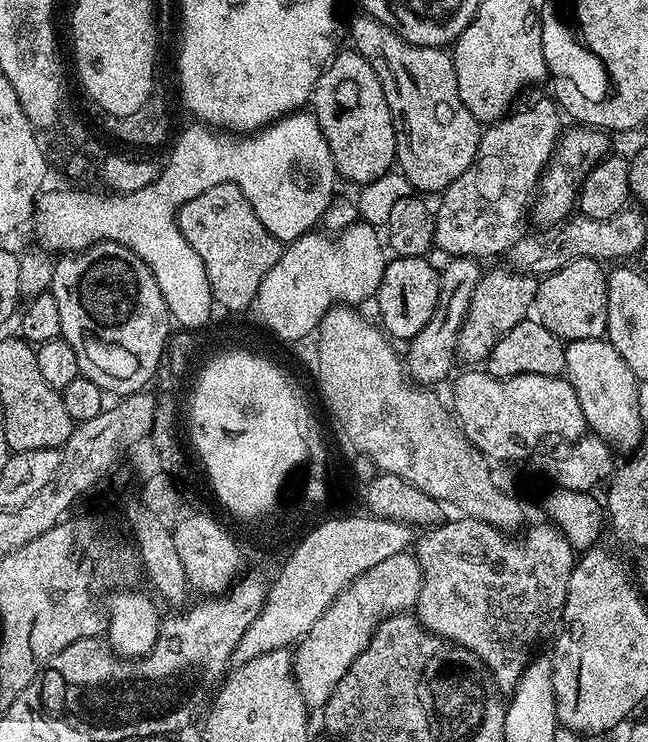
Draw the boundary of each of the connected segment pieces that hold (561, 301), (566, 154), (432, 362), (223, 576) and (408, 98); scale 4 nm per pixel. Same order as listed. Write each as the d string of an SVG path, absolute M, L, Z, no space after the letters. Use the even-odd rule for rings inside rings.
M582 258L566 265L562 270L551 272L536 286L535 319L550 334L565 342L569 340L598 340L608 331L608 277L606 268L599 260Z
M572 126L572 129L561 131L556 148L548 159L548 164L540 174L538 191L530 209L531 223L536 223L537 229L555 228L573 215L578 204L580 185L588 176L588 169L594 167L598 161L609 155L609 133L587 126Z
M454 256L447 263L445 268L439 269L440 301L436 304L434 314L430 314L430 322L426 322L421 332L406 344L408 348L406 367L409 377L421 386L436 386L432 384L438 383L439 380L447 381L453 375L452 364L454 365L456 360L458 334L462 330L462 322L470 310L474 290L482 275L479 259L470 256Z
M185 515L172 529L172 537L178 558L182 558L182 570L186 570L189 589L196 591L197 588L205 597L216 598L227 593L236 583L241 575L240 548L235 538L214 517Z
M359 15L352 20L351 47L362 58L366 58L370 66L374 66L374 74L378 74L378 82L382 82L396 131L395 167L417 193L443 193L445 188L449 188L464 173L466 166L474 162L482 131L481 121L476 120L474 114L470 114L470 110L462 106L462 98L458 98L458 82L452 57L444 48L414 46L382 26L382 22L378 22L373 16Z

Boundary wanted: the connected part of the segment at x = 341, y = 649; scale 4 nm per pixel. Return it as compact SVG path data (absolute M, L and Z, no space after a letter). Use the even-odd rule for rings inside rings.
M411 551L390 554L378 562L378 566L370 566L370 570L363 572L350 586L342 592L327 608L326 614L318 618L314 626L301 639L293 651L293 676L299 686L299 692L303 696L304 704L312 710L323 709L329 700L334 687L342 680L343 674L353 665L360 656L362 650L370 642L370 638L376 632L383 620L391 616L398 616L415 609L418 602L418 594L422 590L422 570Z

